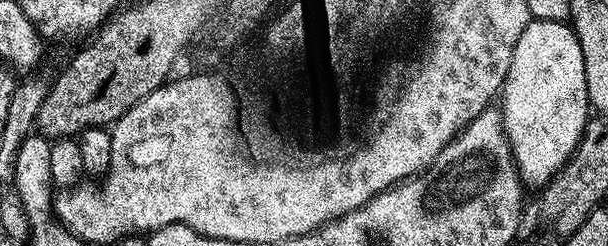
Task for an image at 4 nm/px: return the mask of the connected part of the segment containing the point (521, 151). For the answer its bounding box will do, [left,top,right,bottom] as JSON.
[499,20,591,187]

